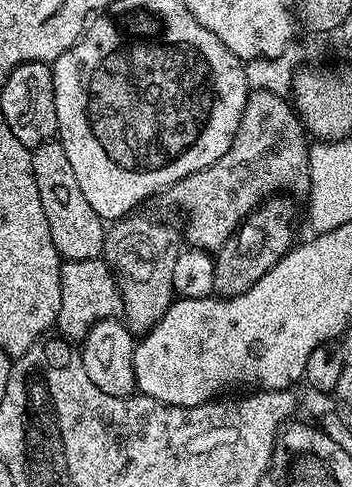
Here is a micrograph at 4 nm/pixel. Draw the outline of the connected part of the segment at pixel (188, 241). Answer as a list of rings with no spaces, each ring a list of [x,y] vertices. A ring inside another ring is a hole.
[[[267,89],[253,90],[246,98],[244,115],[240,119],[240,127],[232,139],[232,147],[216,163],[204,167],[204,171],[196,171],[165,190],[164,198],[170,205],[182,209],[186,216],[184,225],[184,241],[187,246],[207,251],[217,251],[228,243],[229,239],[242,222],[263,201],[275,194],[302,195],[310,191],[310,148],[308,134],[291,102],[281,93],[273,93]]]

